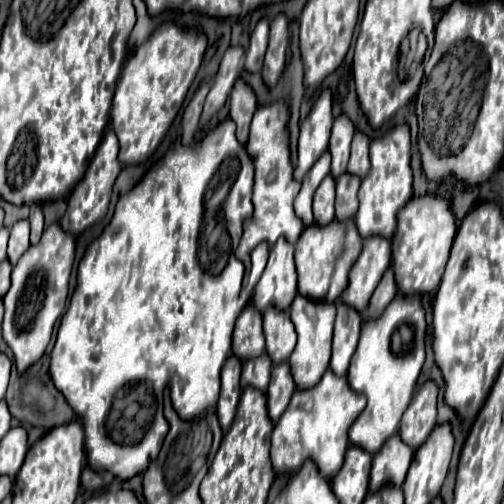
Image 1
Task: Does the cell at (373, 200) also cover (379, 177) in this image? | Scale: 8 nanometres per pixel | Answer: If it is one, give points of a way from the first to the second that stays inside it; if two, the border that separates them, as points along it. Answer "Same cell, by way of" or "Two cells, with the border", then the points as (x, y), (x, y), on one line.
Same cell, by way of (376, 190)

